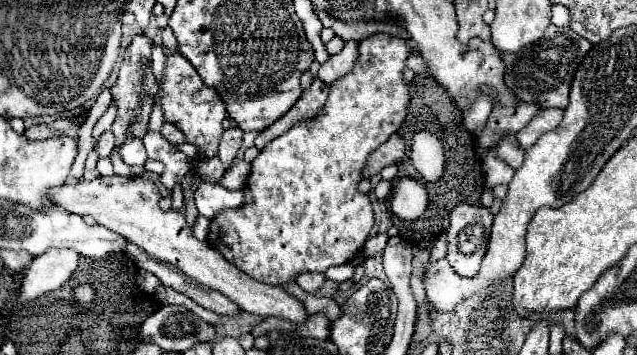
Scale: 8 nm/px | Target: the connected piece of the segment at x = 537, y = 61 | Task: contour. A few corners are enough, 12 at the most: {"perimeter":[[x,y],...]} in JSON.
{"perimeter":[[550,24],[527,52],[501,54],[521,102],[567,108],[591,48]]}

